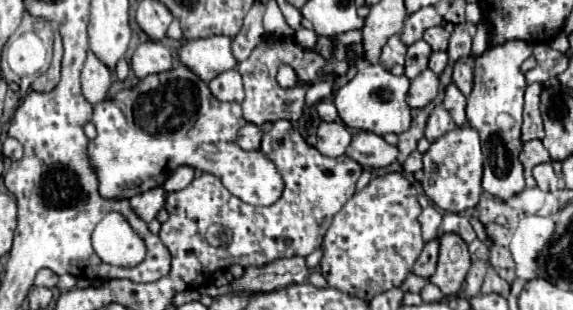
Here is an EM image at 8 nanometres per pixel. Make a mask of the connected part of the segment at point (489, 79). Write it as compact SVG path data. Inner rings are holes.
M508 41L504 45L490 47L482 57L474 61L474 89L468 97L468 123L478 131L482 149L484 149L484 177L482 187L486 193L508 199L524 189L524 173L522 163L518 159L522 151L520 141L520 125L522 125L522 105L524 105L524 89L526 81L520 71L524 59L532 55L532 45L526 41ZM502 125L512 127L498 127Z

